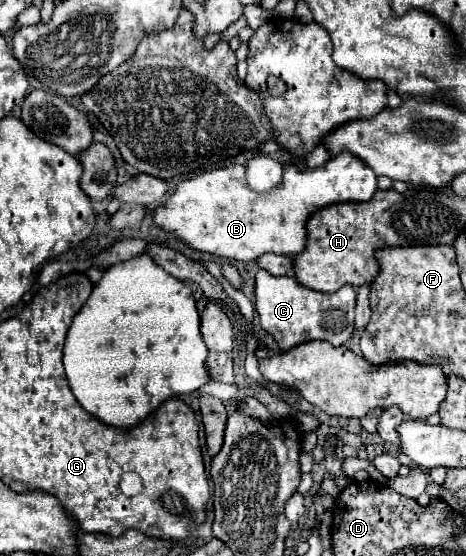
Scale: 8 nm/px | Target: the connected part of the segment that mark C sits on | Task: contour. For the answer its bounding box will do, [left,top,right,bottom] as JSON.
[255,271,355,351]

